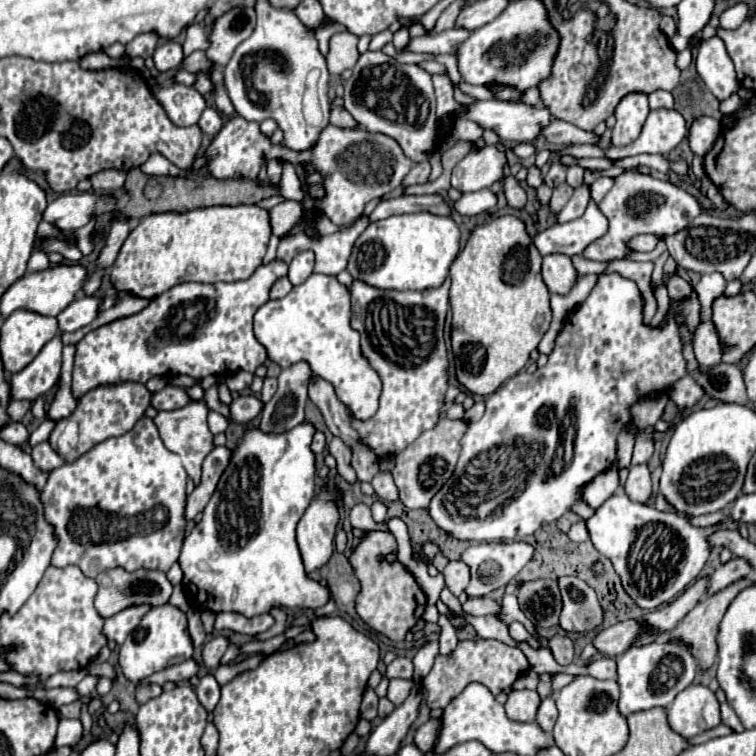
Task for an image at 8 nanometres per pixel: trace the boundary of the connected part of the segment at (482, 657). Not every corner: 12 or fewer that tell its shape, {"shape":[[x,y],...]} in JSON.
{"shape":[[460,640],[422,680],[428,708],[470,682],[498,696],[530,668],[520,648]]}

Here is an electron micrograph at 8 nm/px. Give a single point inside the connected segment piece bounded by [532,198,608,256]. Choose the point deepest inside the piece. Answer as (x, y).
(571, 238)

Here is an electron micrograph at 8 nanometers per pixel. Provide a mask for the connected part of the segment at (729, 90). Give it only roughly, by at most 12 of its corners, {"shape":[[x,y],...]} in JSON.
{"shape":[[702,40],[696,70],[720,102],[740,88],[726,46]]}

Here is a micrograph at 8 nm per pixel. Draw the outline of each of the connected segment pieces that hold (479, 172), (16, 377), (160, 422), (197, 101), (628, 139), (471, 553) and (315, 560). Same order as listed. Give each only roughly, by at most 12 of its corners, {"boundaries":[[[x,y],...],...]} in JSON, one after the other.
{"boundaries":[[[496,146],[466,154],[452,188],[476,192],[502,178],[506,156]],[[56,334],[24,370],[12,374],[12,400],[36,400],[62,368]],[[190,402],[158,412],[166,448],[198,486],[202,460],[214,450],[208,408]],[[182,84],[156,86],[154,98],[176,126],[194,126],[202,94]],[[628,94],[616,108],[612,146],[632,144],[646,118],[648,98]],[[482,542],[470,566],[470,598],[506,586],[532,558],[526,542]],[[324,490],[304,512],[296,542],[306,572],[334,554],[338,492]]]}

